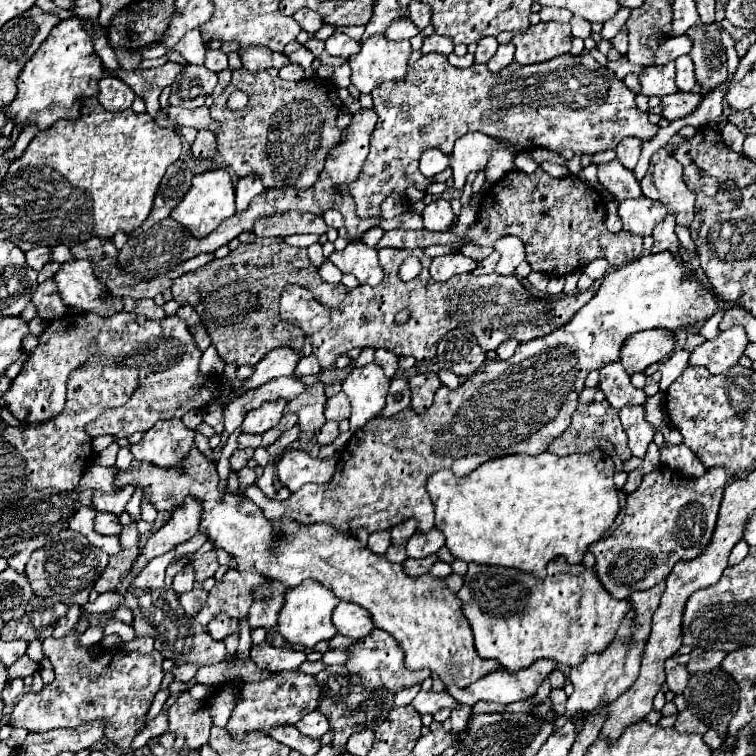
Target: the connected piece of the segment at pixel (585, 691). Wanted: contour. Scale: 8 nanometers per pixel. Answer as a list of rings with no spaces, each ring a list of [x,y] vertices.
[[[613,641],[607,651],[599,655],[589,655],[579,667],[573,667],[569,675],[573,675],[573,695],[569,697],[569,703],[573,705],[573,717],[577,715],[577,709],[593,711],[601,705],[601,701],[615,701],[627,687],[637,679],[641,655],[645,651],[645,643],[623,643]]]

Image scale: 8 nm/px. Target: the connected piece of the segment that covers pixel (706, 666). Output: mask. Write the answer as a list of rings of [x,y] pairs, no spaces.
[[[707,651],[707,653],[703,653],[701,657],[691,659],[691,661],[687,663],[687,669],[689,669],[691,673],[709,671],[709,669],[713,669],[713,667],[719,667],[725,655],[727,655],[725,651]]]

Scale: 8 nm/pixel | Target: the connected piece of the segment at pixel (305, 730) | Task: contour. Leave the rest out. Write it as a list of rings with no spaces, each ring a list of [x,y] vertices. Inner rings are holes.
[[[313,711],[313,713],[307,713],[297,725],[295,725],[297,729],[299,729],[299,733],[301,735],[307,735],[307,737],[317,737],[317,739],[321,739],[327,731],[329,731],[329,723],[327,723],[327,719],[325,719],[325,715],[321,715],[319,711]]]

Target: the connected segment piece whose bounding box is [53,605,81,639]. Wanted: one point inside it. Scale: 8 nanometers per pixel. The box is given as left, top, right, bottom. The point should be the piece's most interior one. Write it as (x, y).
(67, 622)

